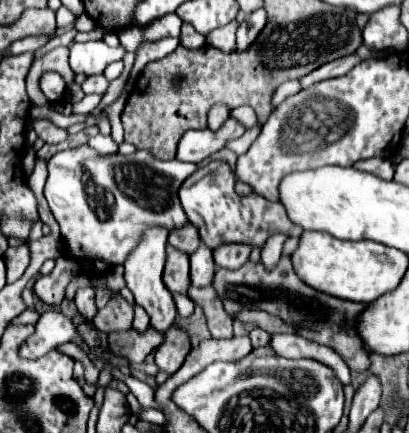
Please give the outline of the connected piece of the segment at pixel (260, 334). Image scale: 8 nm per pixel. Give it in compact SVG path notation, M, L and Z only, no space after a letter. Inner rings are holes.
M253 328L249 336L251 336L251 342L253 342L253 348L267 346L267 344L269 344L269 338L271 338L263 328Z

